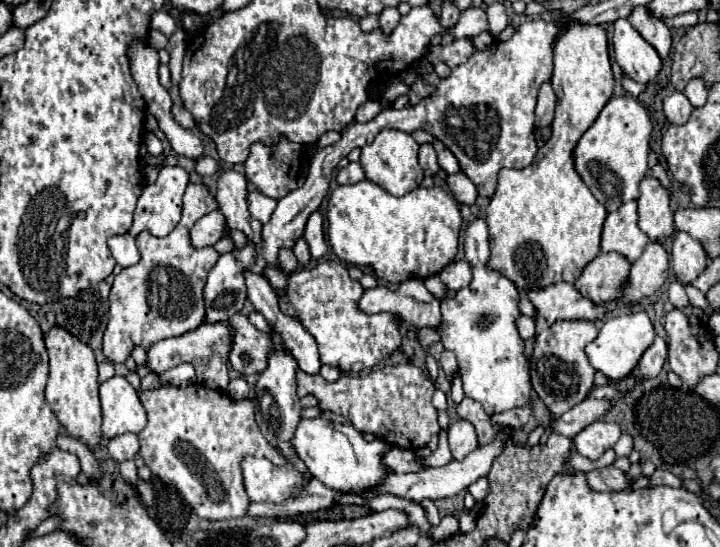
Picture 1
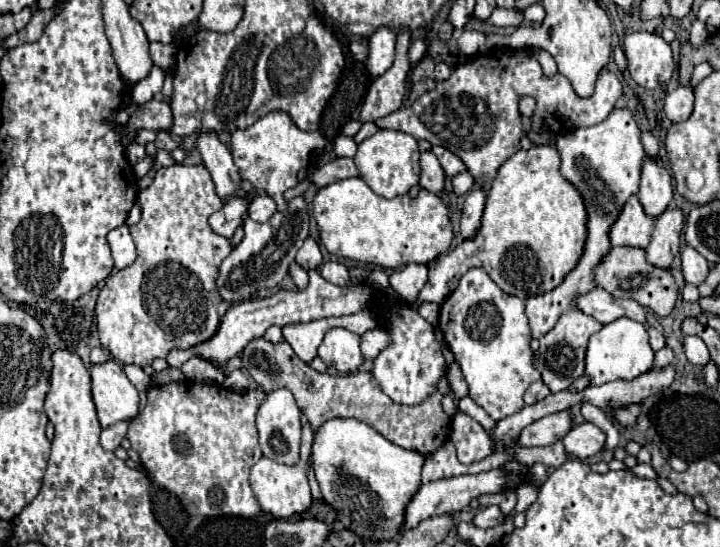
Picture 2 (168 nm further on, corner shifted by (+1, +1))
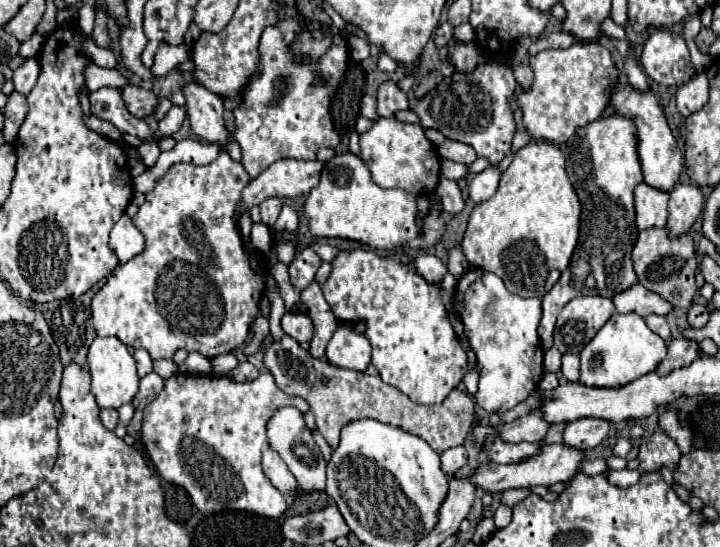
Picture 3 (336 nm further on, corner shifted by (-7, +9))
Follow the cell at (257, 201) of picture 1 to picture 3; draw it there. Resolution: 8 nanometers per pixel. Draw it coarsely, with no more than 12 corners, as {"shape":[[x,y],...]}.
{"shape":[[279,197],[265,199],[261,207],[261,221],[273,227],[279,213]]}

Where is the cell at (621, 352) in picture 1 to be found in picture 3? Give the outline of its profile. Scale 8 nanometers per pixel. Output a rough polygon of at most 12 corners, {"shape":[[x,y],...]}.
{"shape":[[615,313],[579,353],[579,383],[623,387],[655,371],[665,341]]}

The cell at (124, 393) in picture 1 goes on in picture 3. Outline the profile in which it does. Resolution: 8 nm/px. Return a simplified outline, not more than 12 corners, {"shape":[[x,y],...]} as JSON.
{"shape":[[117,337],[87,353],[99,407],[119,409],[139,391],[133,355]]}

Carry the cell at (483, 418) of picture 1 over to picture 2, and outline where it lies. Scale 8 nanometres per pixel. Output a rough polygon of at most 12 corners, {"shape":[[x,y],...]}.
{"shape":[[457,363],[449,367],[451,389],[455,399],[469,395],[467,383],[463,379]]}

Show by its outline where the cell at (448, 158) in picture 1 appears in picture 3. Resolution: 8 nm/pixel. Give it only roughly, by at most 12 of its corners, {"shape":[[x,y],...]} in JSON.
{"shape":[[445,139],[437,147],[443,159],[471,165],[477,153],[471,145]]}

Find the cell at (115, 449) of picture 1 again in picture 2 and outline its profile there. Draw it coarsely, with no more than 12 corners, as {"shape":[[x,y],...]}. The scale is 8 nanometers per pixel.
{"shape":[[120,421],[103,429],[100,444],[115,451],[125,439],[129,422]]}

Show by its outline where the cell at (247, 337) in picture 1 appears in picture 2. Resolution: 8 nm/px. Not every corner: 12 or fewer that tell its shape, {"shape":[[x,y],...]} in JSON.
{"shape":[[287,341],[247,343],[263,391],[287,387],[313,431],[353,417],[429,455],[451,431],[439,391],[399,405],[367,371],[317,373]]}

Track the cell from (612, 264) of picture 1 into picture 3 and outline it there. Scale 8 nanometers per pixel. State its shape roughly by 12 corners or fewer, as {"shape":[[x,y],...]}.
{"shape":[[641,231],[639,283],[675,309],[691,305],[697,257],[689,233]]}

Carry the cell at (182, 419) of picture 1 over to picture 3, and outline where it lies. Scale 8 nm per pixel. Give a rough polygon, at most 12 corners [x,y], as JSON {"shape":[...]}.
{"shape":[[177,373],[143,409],[157,473],[205,513],[281,517],[271,373]]}

